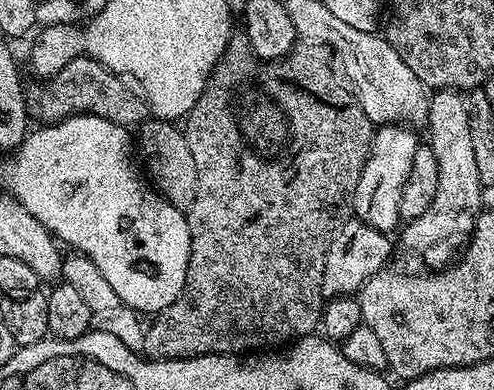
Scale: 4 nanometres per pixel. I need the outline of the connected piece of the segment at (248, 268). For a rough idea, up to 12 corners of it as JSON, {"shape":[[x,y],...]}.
{"shape":[[230,37],[183,132],[183,287],[144,356],[320,326],[375,126]]}

